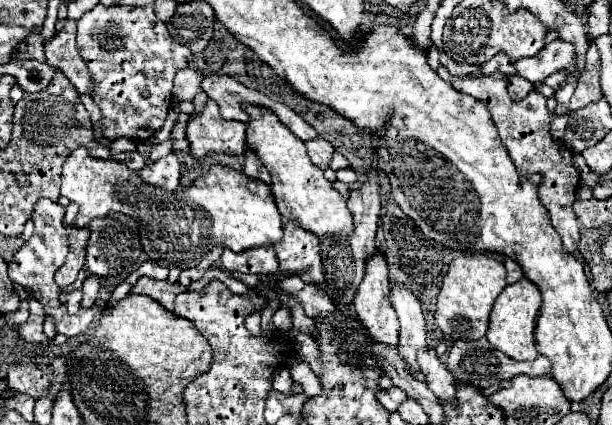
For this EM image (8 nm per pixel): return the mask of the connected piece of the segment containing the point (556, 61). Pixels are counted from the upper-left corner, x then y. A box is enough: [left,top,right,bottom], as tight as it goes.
[515,40,577,82]

